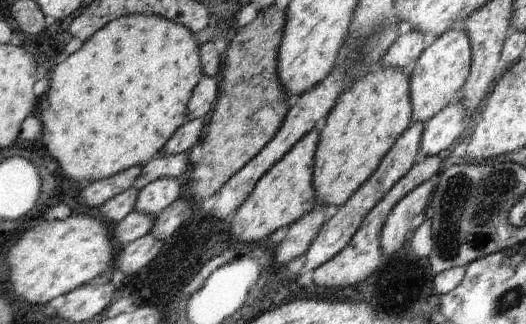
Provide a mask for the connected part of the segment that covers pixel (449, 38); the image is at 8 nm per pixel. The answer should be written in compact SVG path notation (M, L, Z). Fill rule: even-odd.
M461 26L446 31L415 60L409 70L412 122L425 123L457 99L472 64L471 42Z

